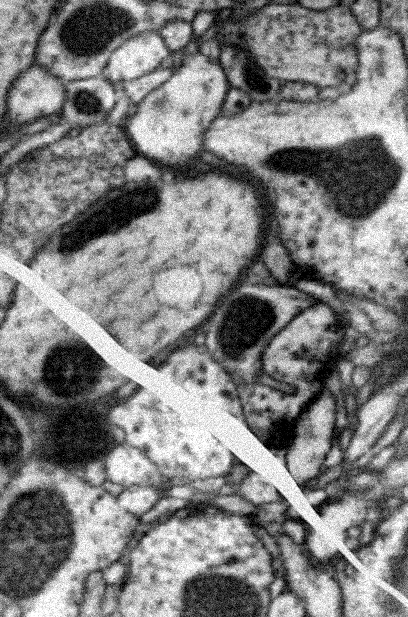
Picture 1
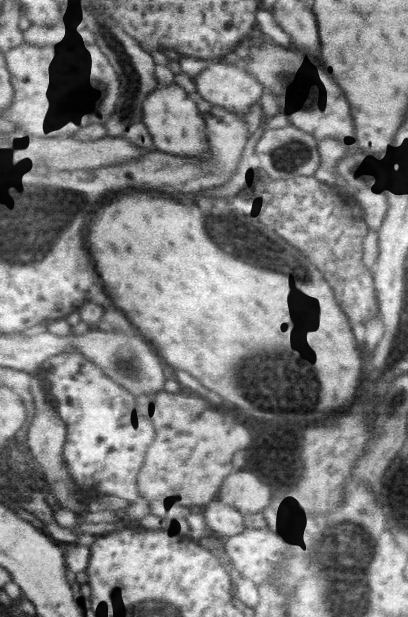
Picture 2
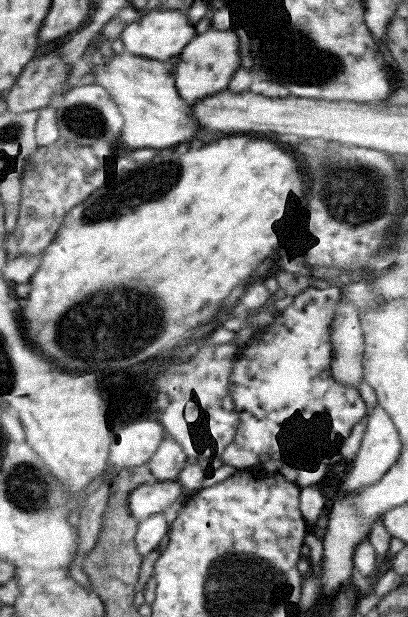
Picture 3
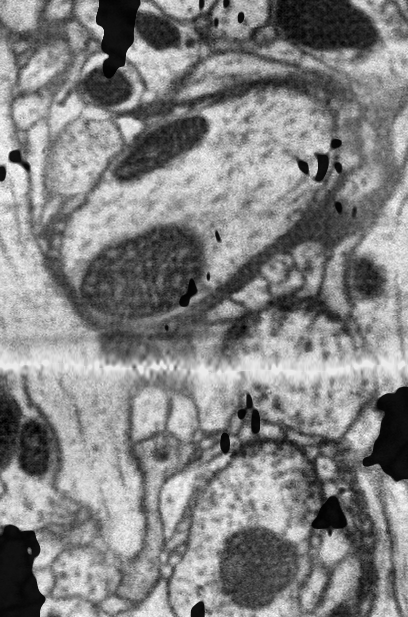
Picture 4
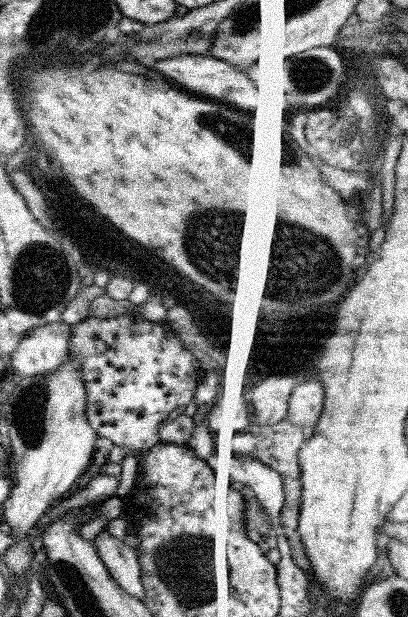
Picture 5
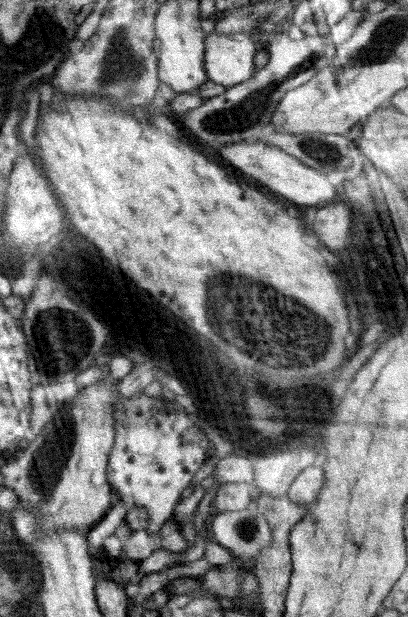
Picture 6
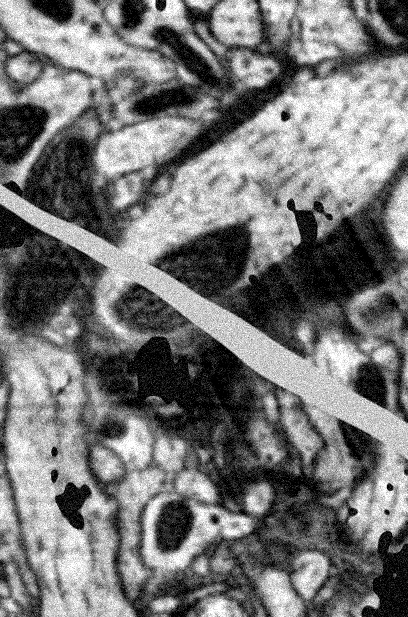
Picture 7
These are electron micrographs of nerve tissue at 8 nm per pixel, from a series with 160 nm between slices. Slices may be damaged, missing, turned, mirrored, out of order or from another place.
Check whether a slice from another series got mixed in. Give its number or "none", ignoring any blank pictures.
none

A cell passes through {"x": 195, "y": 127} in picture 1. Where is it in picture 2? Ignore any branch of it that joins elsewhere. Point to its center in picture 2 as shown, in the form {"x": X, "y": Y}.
{"x": 176, "y": 128}

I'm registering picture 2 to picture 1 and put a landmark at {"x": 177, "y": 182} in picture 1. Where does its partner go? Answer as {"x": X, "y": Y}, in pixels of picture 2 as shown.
{"x": 198, "y": 228}

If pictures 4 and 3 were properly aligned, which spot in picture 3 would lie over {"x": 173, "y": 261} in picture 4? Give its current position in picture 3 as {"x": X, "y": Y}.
{"x": 150, "y": 295}

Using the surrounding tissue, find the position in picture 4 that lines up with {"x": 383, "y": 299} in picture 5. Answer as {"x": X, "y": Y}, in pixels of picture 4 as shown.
{"x": 48, "y": 306}

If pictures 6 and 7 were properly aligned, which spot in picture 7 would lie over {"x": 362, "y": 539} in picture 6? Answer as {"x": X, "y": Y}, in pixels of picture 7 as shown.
{"x": 56, "y": 523}

